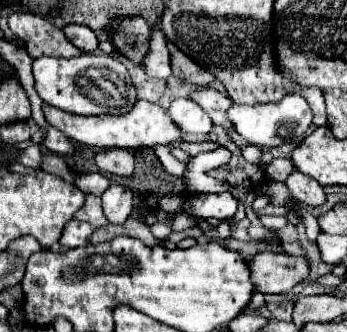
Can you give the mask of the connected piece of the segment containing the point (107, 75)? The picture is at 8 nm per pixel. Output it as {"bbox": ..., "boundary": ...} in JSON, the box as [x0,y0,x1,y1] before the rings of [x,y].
{"bbox":[32,53,138,115],"boundary":[[[84,53],[80,57],[70,59],[38,57],[32,61],[32,69],[36,81],[34,87],[36,93],[42,97],[42,101],[74,115],[106,115],[106,113],[124,115],[138,101],[138,93],[132,79],[128,85],[128,73],[124,75],[118,69],[114,69],[112,59],[108,55],[102,57],[94,53]]]}

